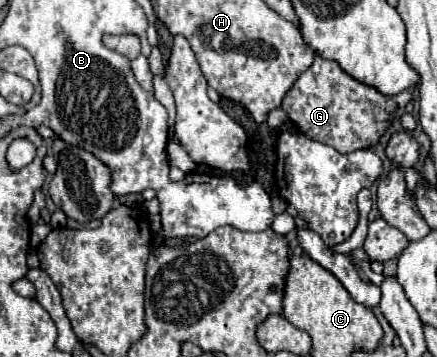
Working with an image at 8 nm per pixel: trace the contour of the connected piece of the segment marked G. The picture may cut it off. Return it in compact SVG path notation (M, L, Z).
M315 55L313 65L293 83L283 97L281 109L309 139L331 145L339 153L373 147L389 127L397 103L349 77L335 61Z

